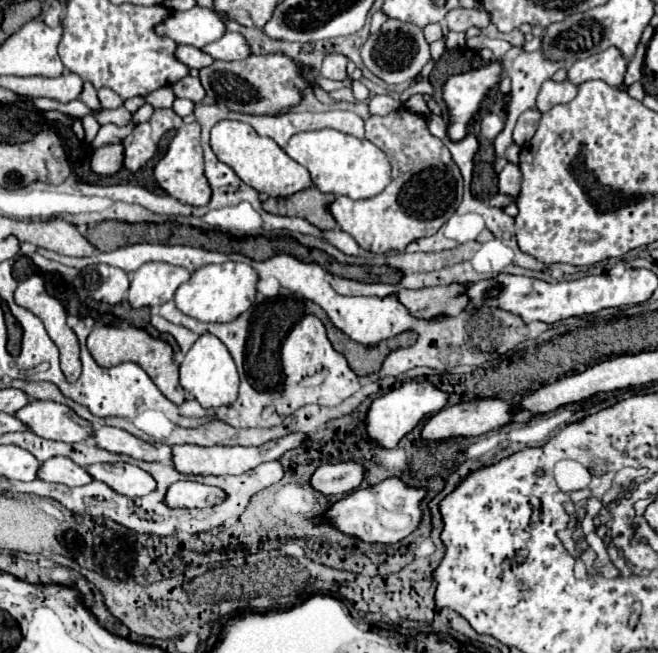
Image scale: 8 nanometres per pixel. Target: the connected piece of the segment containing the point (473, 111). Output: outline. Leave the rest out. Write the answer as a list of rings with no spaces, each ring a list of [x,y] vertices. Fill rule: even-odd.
[[[481,50],[481,58],[483,58],[485,66],[479,66],[477,70],[469,70],[463,74],[453,74],[443,84],[443,99],[448,107],[451,122],[447,134],[453,142],[463,140],[467,136],[467,126],[469,126],[467,122],[470,122],[477,114],[480,104],[483,98],[489,94],[489,90],[495,88],[497,84],[501,84],[501,80],[505,78],[505,74],[503,74],[505,64],[501,58],[495,58],[491,50]]]

